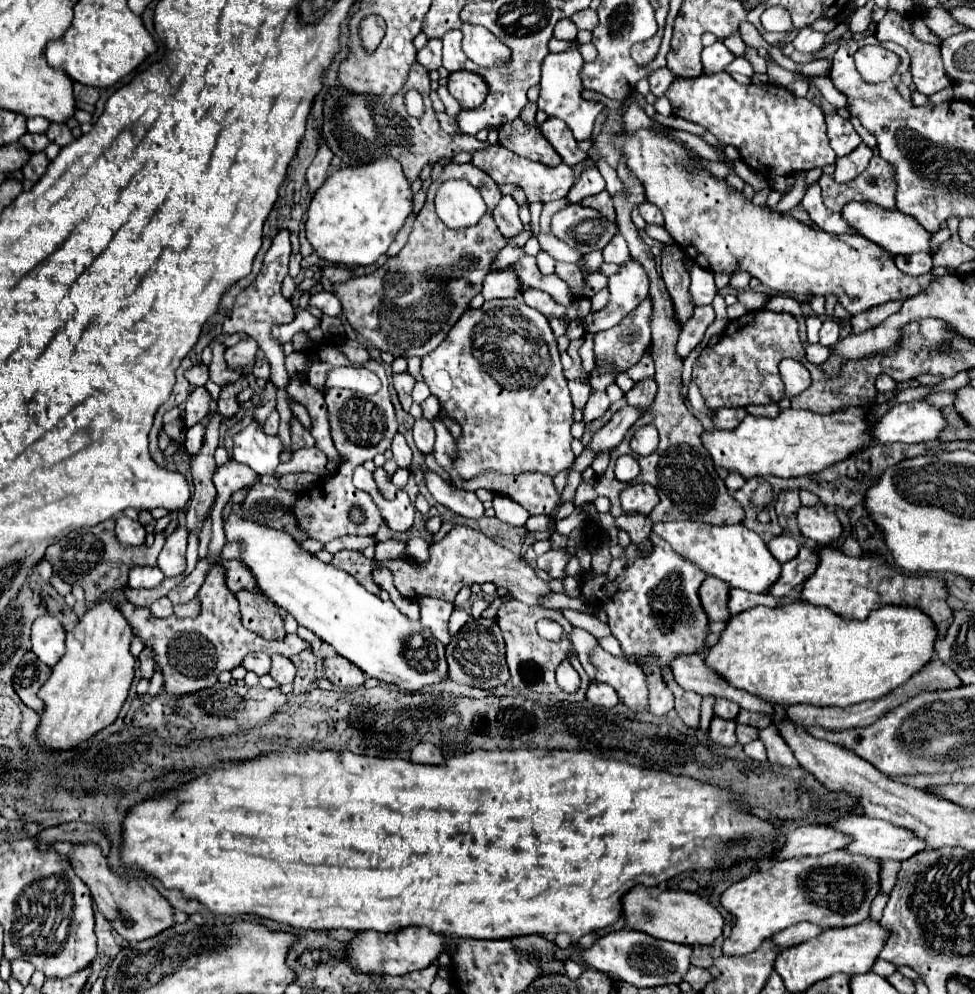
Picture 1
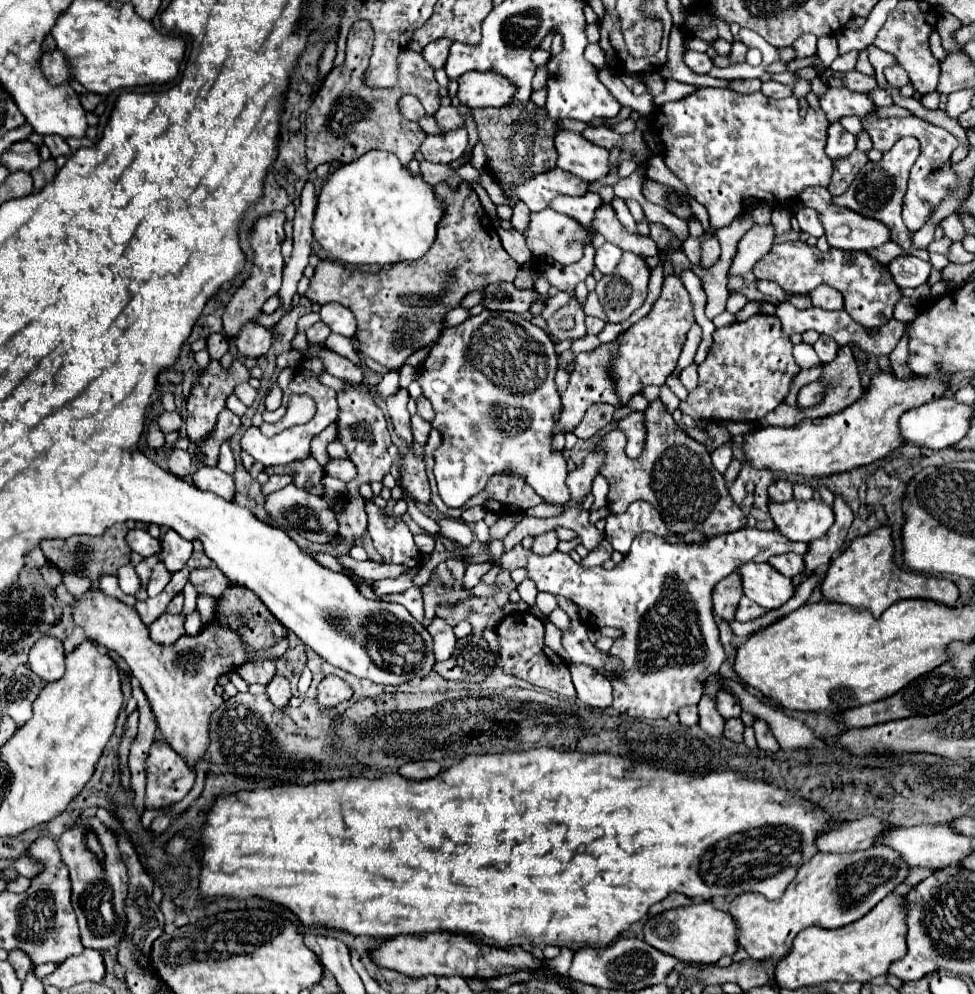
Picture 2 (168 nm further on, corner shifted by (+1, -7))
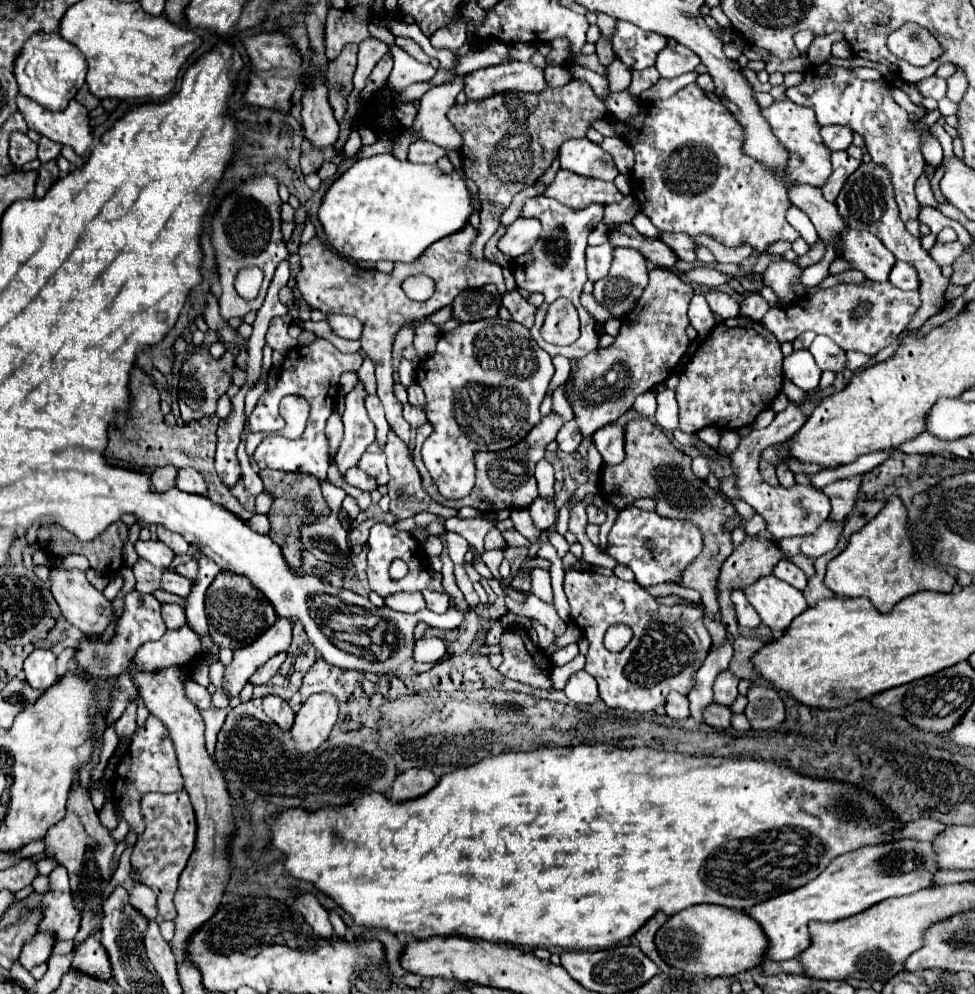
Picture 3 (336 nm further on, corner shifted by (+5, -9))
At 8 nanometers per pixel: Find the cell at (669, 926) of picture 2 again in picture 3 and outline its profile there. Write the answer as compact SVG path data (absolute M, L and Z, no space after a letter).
M698 904L666 920L656 934L656 948L668 966L686 972L688 976L734 978L736 974L758 968L764 962L768 938L764 938L760 924L742 910Z

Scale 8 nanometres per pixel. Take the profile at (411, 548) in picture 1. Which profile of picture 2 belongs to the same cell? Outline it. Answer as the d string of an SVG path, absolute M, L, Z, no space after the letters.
M434 616L434 620L428 626L428 632L434 636L434 656L436 656L436 660L450 658L452 652L454 652L454 646L456 646L456 636L452 632L452 626L446 620Z

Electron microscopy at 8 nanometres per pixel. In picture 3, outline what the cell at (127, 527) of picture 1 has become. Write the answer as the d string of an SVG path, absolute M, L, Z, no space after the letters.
M138 540L136 542L136 552L138 552L140 558L152 562L158 568L168 568L172 564L172 560L174 560L172 550L166 544L158 542L158 540L148 540L148 542Z

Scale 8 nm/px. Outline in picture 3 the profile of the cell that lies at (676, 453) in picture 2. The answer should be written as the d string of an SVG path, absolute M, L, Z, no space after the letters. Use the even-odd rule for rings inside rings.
M646 418L628 420L626 426L624 426L624 450L626 450L626 458L624 458L622 464L602 470L600 496L604 496L610 504L614 504L618 508L626 508L634 500L650 496L650 498L656 498L656 502L658 502L656 512L660 516L688 520L688 522L696 524L702 530L702 534L704 534L704 550L702 550L700 558L696 558L684 570L682 586L700 592L702 602L704 602L706 612L708 612L704 616L704 624L706 624L710 636L714 638L712 642L722 642L726 638L726 630L724 630L722 624L714 622L710 616L718 612L716 582L718 582L720 566L734 550L732 540L730 540L730 532L724 532L724 522L730 516L736 514L734 506L724 502L706 482L698 480L692 474L692 470L690 470L692 458L688 454L676 450L658 424L654 424L654 422L646 420ZM716 554L718 554L718 560L712 560Z

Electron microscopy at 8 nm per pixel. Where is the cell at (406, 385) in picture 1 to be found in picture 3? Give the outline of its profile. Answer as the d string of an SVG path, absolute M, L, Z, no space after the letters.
M394 432L388 434L388 442L386 442L384 452L386 452L386 456L388 456L388 470L390 470L390 482L388 482L390 512L394 514L396 522L402 522L402 520L406 520L406 518L412 518L412 516L416 516L416 514L422 512L422 510L428 510L428 512L432 512L445 520L458 514L458 510L443 506L442 504L438 504L438 502L434 502L432 498L428 498L428 494L426 494L424 488L422 488L418 468L414 466L412 458L410 458L410 454L408 454L408 446L406 446Z

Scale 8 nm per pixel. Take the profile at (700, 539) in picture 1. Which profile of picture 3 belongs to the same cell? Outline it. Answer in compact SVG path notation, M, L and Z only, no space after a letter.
M764 576L746 586L744 592L760 614L762 624L774 632L786 632L790 622L808 608L804 594L776 576Z

